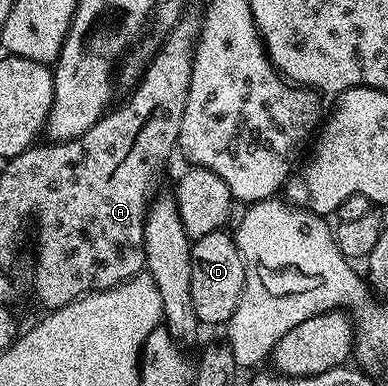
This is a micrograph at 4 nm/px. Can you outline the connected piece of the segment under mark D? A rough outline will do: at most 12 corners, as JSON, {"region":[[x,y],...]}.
{"region":[[228,231],[191,244],[191,302],[202,325],[228,325],[245,260]]}

